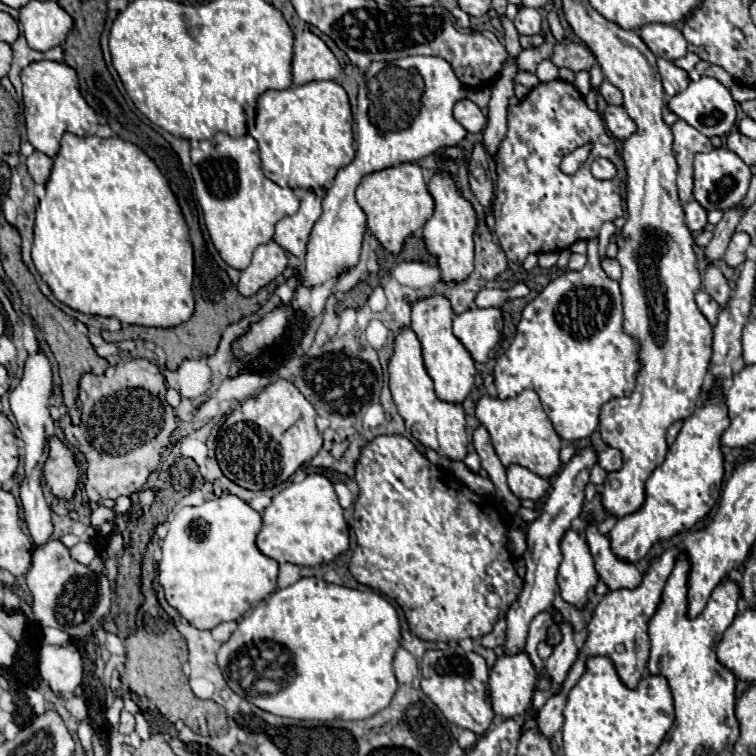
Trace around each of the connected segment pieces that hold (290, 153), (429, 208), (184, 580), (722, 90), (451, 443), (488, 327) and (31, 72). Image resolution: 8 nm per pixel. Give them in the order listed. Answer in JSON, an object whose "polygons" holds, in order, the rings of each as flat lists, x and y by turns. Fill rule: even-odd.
{"polygons":[[[312,81,284,91,262,93,258,97,256,123,280,163,278,167,264,167,264,173,281,187,320,189,354,159,352,111,346,91,336,81]],[[402,163,398,167,366,175,356,189,356,201,366,213,368,229,390,253,400,253,406,237,414,235,434,213,434,199,424,183,422,167,416,163]],[[236,495,206,501,200,507,180,507,170,519,168,535,162,543,162,561,158,565,158,579,166,591,166,599,180,615,196,629,214,629,222,621,240,619,256,601,262,601,276,589,278,563,266,557,256,547,256,535,262,527,262,517,246,501]],[[700,77,698,81,690,81,690,85,676,93,670,101,668,107,672,113,676,113,680,119,690,123,694,129,704,133,706,137,722,137,726,135,734,123,736,123,736,101,732,99,730,91,714,77]],[[404,327,404,331,396,335,394,345,396,345,394,357,388,365,390,391,398,407,398,413,404,417,408,431,412,433,414,439,418,439,424,447,434,449,438,455,444,455,454,461,464,461,464,457,468,455,468,435,466,435,466,421,464,421,462,405,452,405,436,397,432,379,426,373,424,363,422,363,420,341,410,327]],[[498,307,470,309,454,317,454,335,468,349,476,363,486,363,490,353,500,341,496,322,501,322,502,313]],[[36,61,30,63,20,77,24,85,24,115,26,115,28,141,34,145,36,151,54,157,58,153,60,137,66,131,80,137,96,135,98,129,96,113,82,97,78,75,70,65,56,61]]]}

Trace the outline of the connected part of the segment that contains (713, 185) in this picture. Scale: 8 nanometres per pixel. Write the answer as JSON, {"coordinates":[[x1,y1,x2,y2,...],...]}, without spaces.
{"coordinates":[[720,147,712,149,708,153,700,153,694,157,694,199,706,209,718,209,718,211,728,211,736,207,744,195,748,193,750,187,750,167,730,149]]}

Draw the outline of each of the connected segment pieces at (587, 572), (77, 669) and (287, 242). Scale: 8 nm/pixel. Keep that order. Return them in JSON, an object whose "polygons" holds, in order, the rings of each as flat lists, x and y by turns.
{"polygons":[[[568,529,560,541,560,549,562,549,562,563,560,563,560,569,558,569,558,587,560,587,560,595,564,601,568,601,570,605,576,605,576,607,584,607,588,603,588,591,596,587,598,583,598,573,594,569,594,559,588,551,588,545,584,541,584,537,574,531,574,529]],[[72,643,42,645,40,675,60,695,72,693,82,683,82,657]],[[306,191,306,195,300,201,300,209,294,215,278,221,274,241,280,247,284,247,288,253,296,257,304,257,308,235,320,215,322,215,320,199,312,191]]]}

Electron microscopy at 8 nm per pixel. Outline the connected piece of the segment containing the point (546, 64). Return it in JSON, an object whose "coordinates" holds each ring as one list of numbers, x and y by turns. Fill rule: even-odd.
{"coordinates":[[542,61,540,65,538,65,538,69,536,69,536,77,540,79,540,81,554,81,554,79,558,79,558,67,552,63,552,61]]}

